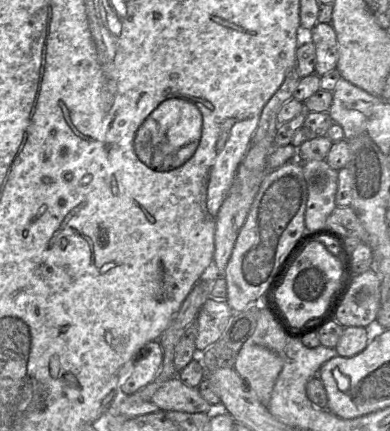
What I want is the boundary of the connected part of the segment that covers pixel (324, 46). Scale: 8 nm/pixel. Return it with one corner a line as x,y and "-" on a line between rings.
317,23
311,29
311,39
316,49
315,74
323,76
336,69
339,44
332,24

